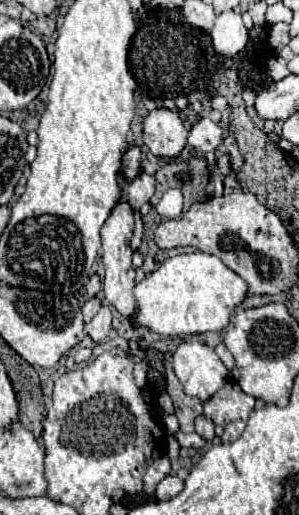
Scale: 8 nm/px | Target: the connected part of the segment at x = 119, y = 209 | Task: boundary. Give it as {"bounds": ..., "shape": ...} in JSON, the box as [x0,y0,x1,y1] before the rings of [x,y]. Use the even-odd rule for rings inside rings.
{"bounds":[102,203,136,319],"shape":[[[118,203],[114,207],[114,213],[108,217],[108,221],[102,227],[102,265],[104,265],[104,297],[108,303],[112,303],[122,317],[130,319],[134,315],[134,277],[136,271],[132,267],[132,249],[130,239],[134,229],[134,212],[128,203]]]}

